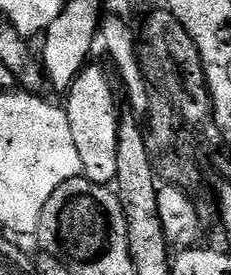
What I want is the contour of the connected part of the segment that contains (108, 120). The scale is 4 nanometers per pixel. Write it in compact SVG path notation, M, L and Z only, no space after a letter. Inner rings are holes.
M83 68L82 73L74 79L74 85L68 89L66 98L64 107L72 126L72 138L76 138L76 150L80 150L82 175L97 184L113 185L116 178L116 152L120 143L120 111L118 96L114 93L109 74L102 68Z

